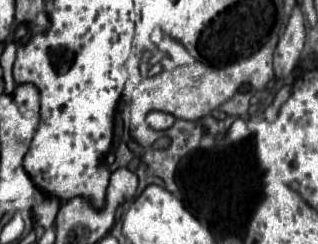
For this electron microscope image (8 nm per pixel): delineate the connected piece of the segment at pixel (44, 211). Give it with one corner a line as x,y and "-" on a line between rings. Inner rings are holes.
50,198
50,200
44,200
38,204
36,208
36,218
38,218
38,224
44,226
44,228
50,228
54,224
54,218
60,210
60,200
58,198

